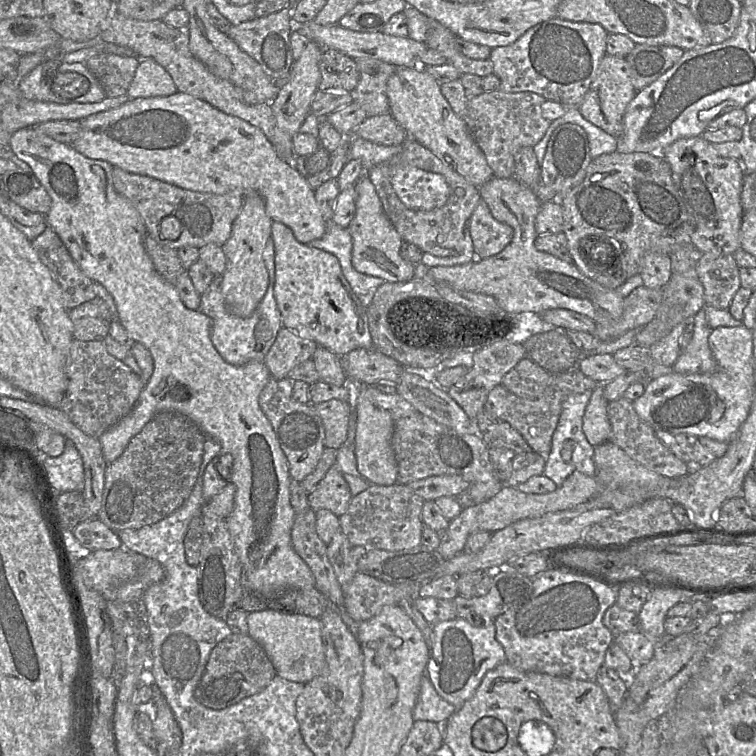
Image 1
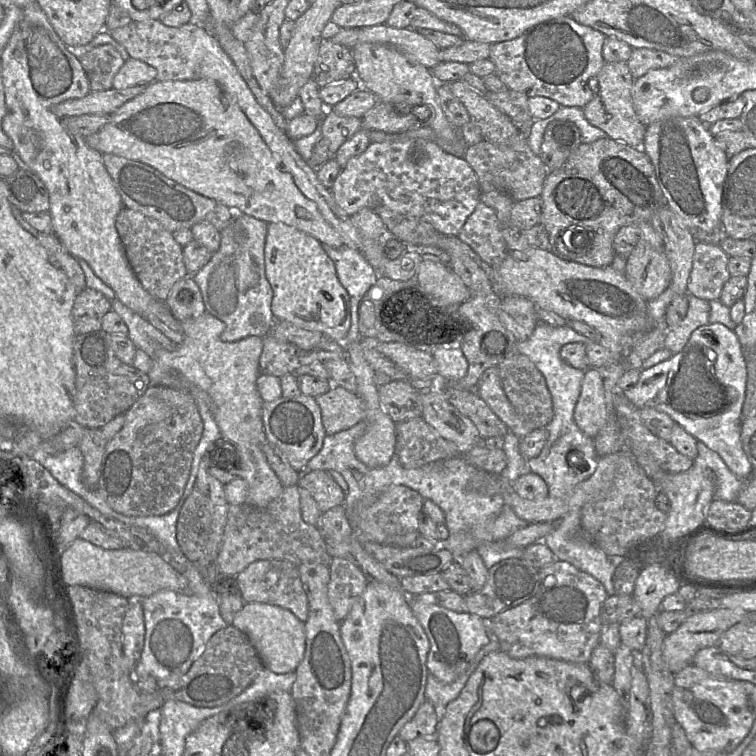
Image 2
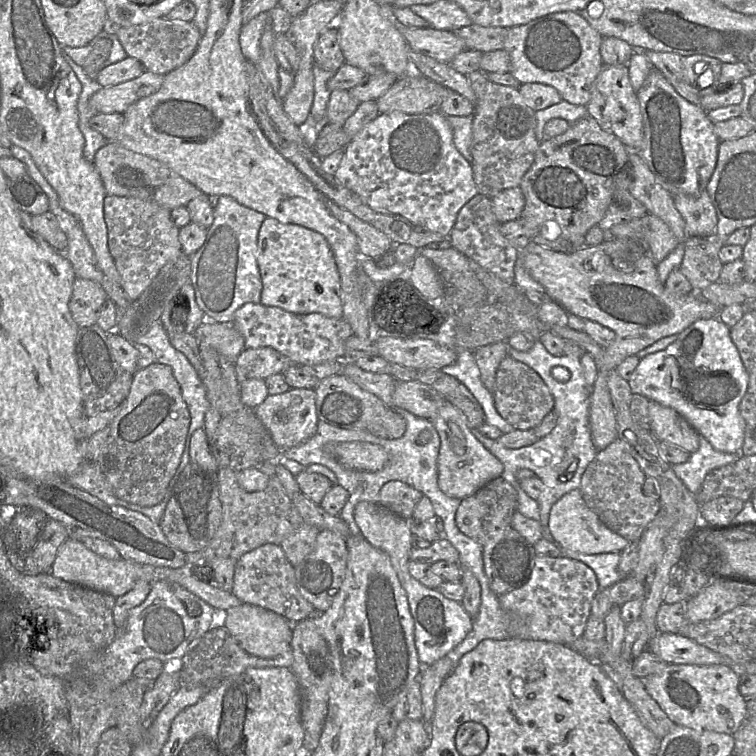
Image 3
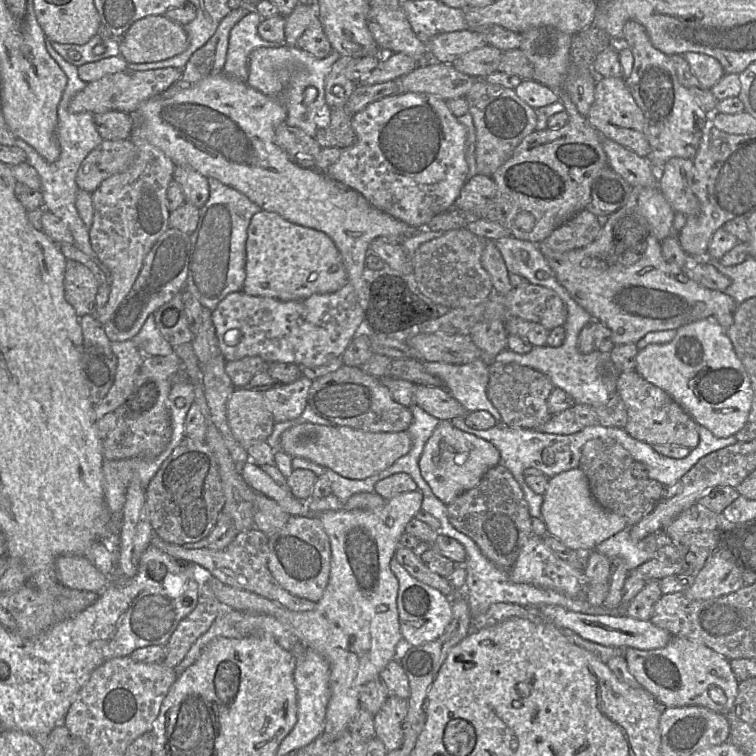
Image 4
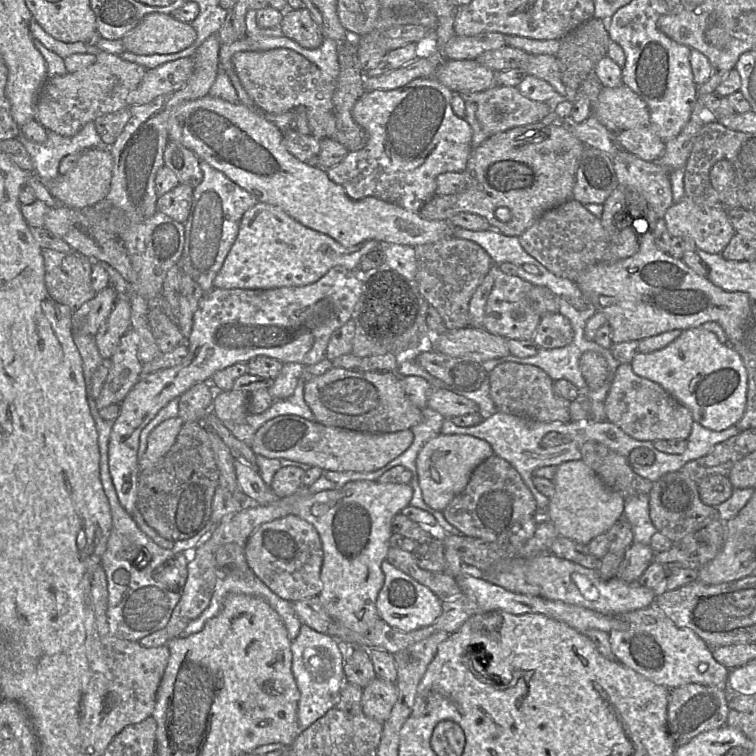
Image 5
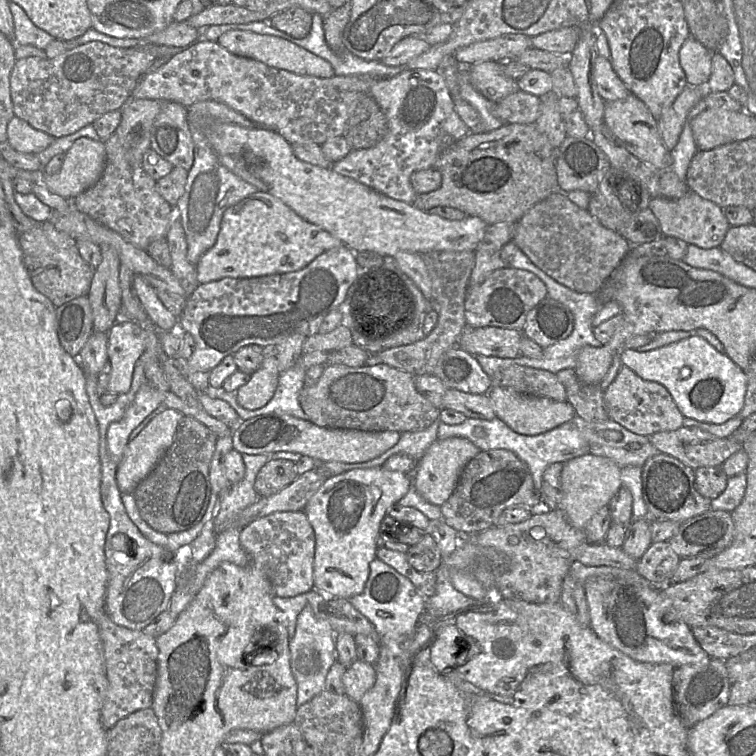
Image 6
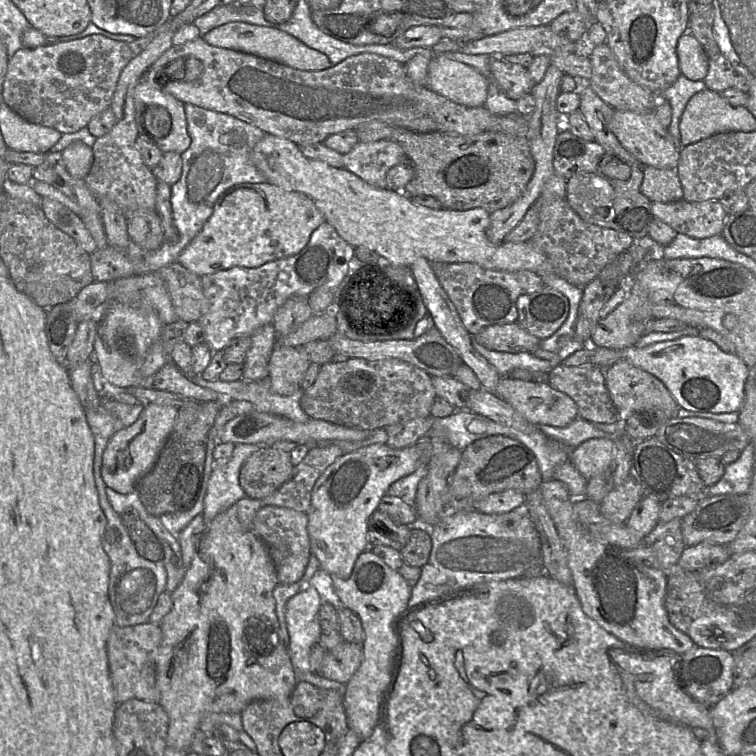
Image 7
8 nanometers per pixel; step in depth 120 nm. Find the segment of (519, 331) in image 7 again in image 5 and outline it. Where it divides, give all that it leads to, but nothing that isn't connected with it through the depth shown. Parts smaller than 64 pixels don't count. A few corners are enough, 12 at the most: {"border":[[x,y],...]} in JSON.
{"border":[[467,327],[430,335],[431,349],[479,364],[511,355],[507,339]]}

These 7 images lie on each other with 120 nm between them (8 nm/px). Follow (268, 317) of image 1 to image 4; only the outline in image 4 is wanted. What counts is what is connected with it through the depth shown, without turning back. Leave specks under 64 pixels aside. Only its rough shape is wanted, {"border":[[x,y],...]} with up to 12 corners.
{"border":[[208,179],[189,235],[186,289],[212,312],[246,278],[262,209]]}

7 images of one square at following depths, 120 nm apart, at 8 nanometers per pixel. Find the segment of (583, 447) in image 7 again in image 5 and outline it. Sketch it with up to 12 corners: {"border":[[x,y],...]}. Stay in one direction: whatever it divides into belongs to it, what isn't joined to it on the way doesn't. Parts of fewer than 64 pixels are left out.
{"border":[[583,460],[559,465],[545,518],[588,545],[624,497]]}

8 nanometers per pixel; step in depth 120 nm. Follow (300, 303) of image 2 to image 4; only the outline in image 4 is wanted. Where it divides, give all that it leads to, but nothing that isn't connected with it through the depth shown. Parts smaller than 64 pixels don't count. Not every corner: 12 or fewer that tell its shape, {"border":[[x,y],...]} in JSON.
{"border":[[260,210],[242,292],[281,301],[347,283],[327,234]]}

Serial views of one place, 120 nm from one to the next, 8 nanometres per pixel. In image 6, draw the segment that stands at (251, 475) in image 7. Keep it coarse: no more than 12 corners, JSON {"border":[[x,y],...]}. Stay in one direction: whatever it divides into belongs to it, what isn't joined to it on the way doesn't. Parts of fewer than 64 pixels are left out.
{"border":[[271,459],[257,473],[254,488],[269,496],[297,477],[293,461]]}

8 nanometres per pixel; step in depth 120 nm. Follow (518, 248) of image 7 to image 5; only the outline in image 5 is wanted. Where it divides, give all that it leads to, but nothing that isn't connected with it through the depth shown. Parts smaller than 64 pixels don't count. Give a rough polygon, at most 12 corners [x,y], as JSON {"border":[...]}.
{"border":[[208,94],[169,140],[345,247],[415,247],[449,221],[351,199],[243,103]]}

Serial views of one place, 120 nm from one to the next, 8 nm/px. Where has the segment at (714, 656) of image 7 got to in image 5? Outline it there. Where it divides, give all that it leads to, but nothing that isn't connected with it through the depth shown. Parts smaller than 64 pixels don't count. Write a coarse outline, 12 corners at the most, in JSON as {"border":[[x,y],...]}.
{"border":[[725,688],[670,690],[667,726],[676,747],[727,725]]}

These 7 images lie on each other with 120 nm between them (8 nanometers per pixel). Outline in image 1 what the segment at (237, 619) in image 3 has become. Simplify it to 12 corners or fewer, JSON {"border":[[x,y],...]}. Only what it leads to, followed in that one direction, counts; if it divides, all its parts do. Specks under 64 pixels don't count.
{"border":[[248,613],[248,635],[277,676],[306,684],[325,670],[319,618]]}

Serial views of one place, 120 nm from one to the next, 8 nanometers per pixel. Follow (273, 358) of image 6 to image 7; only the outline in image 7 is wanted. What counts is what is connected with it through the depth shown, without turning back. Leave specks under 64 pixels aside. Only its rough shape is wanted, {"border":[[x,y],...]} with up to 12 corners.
{"border":[[272,324],[250,336],[243,381],[267,378],[276,345]]}

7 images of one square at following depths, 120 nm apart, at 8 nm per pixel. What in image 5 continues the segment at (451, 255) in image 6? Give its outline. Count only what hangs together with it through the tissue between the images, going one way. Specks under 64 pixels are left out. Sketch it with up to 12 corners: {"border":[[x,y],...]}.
{"border":[[456,237],[414,247],[415,282],[446,330],[469,327],[494,264]]}

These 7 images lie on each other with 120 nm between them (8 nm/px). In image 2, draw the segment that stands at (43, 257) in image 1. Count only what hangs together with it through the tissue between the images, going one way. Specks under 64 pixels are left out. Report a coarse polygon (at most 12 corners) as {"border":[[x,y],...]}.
{"border":[[55,234],[37,240],[48,261],[66,274],[76,292],[87,287],[77,259]]}

